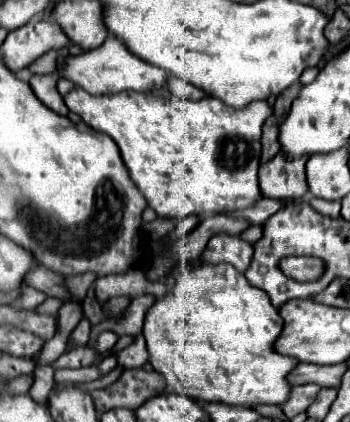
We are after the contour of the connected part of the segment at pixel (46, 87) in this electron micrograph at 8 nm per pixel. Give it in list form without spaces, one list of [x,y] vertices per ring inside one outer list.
[[[34,74],[34,76],[30,78],[30,86],[32,86],[34,94],[38,96],[38,100],[40,100],[42,104],[46,104],[50,110],[54,110],[54,112],[60,114],[60,116],[66,116],[66,114],[68,114],[68,108],[66,108],[62,96],[60,96],[58,90],[56,90],[56,80],[58,80],[56,74],[48,74],[48,76],[38,76],[38,74]]]

